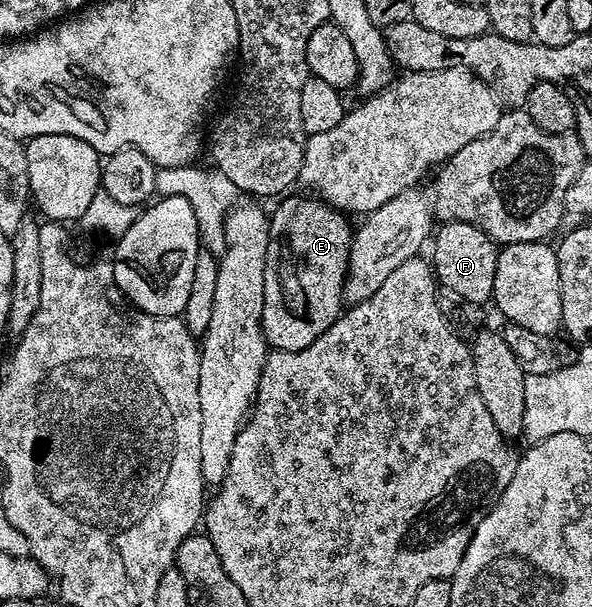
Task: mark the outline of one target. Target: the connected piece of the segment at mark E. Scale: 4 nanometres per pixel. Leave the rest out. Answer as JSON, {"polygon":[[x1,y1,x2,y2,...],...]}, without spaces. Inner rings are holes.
{"polygon":[[311,195,291,196,284,196,269,217,271,242,261,307,263,337,272,350,280,353,309,347,341,315,341,290,353,236,353,225,340,210]]}

